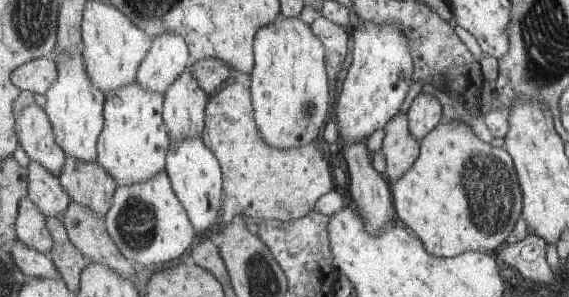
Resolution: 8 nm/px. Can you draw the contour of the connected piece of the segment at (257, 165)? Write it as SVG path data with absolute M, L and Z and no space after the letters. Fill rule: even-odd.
M242 84L227 85L209 100L202 137L221 161L225 195L235 198L248 216L282 222L300 220L336 186L332 168L324 158L325 148L319 143L279 149L262 138L255 119L252 91Z

